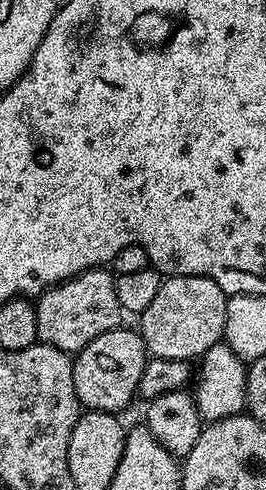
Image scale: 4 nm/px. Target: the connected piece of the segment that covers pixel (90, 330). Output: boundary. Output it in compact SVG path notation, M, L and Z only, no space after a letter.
M109 268L86 269L79 277L71 277L59 285L51 285L37 298L36 331L38 341L51 345L65 353L76 355L92 339L123 324L124 311L120 299L116 299L115 274Z

